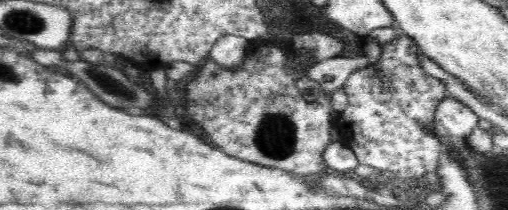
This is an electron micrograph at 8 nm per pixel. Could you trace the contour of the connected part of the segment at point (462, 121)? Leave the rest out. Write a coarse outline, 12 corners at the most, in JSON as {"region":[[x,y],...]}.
{"region":[[451,94],[436,108],[438,120],[455,138],[465,140],[479,117]]}

